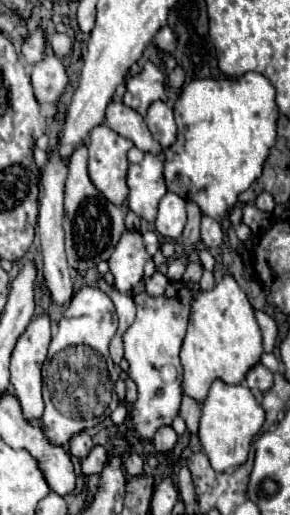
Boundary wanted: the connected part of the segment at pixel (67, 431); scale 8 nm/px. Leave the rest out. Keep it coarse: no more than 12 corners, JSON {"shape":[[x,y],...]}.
{"shape":[[43,391],[47,439],[67,443],[75,433],[97,425],[97,417],[73,419],[51,403]]}

